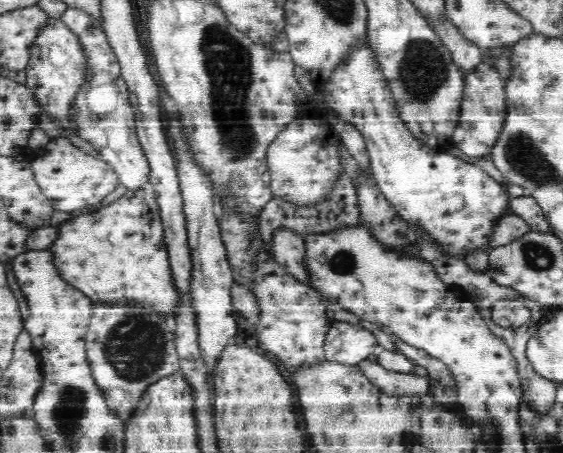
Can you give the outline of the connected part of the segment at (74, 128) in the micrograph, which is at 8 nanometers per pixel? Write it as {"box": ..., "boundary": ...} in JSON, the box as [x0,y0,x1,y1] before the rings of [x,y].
{"box":[25,19,91,139],"boundary":[[[54,19],[47,30],[37,38],[37,42],[31,52],[30,61],[25,68],[26,84],[36,94],[42,110],[47,112],[49,120],[53,120],[55,126],[59,126],[63,130],[63,134],[67,134],[67,137],[59,138],[68,139],[71,134],[79,136],[80,125],[76,123],[76,117],[73,115],[73,112],[75,112],[76,100],[79,98],[80,92],[83,91],[84,84],[91,78],[91,73],[89,73],[91,64],[88,64],[88,60],[89,52],[85,49],[85,45],[81,43],[77,33],[66,27],[61,20]]]}

